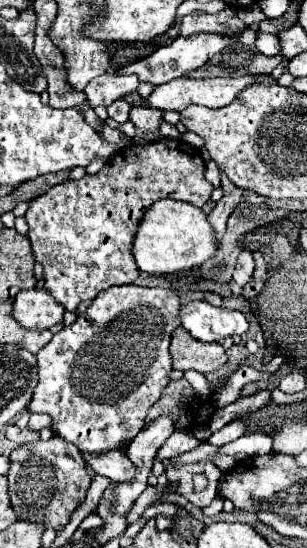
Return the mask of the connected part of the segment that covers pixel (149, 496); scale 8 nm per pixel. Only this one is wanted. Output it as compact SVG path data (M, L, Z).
M165 485L165 487L147 487L141 495L139 495L139 499L135 501L135 505L133 505L133 509L127 513L127 523L131 525L131 523L135 523L141 515L143 515L143 511L153 503L153 501L159 501L165 493L175 493L177 491L177 485Z

